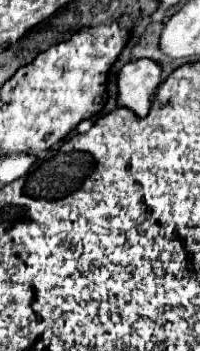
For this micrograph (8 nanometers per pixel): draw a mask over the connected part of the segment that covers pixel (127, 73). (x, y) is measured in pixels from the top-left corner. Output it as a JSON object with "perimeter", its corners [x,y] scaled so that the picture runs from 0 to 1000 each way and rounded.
{"perimeter":[[[705,165],[625,182],[585,205],[595,302],[635,302],[695,336],[725,336],[765,302],[765,274],[805,239],[815,194],[795,177]]]}

